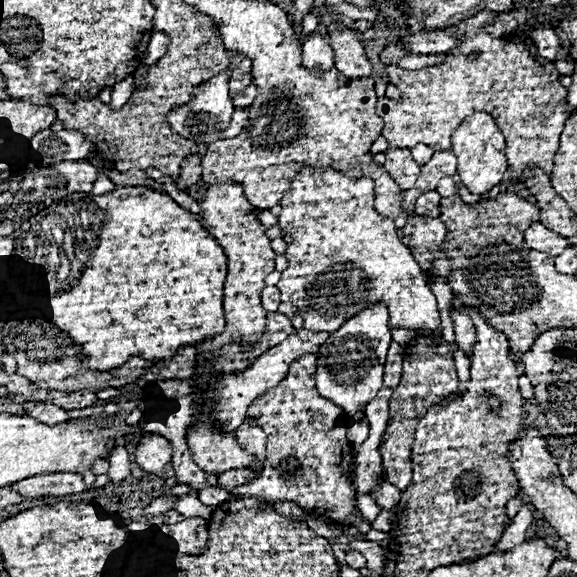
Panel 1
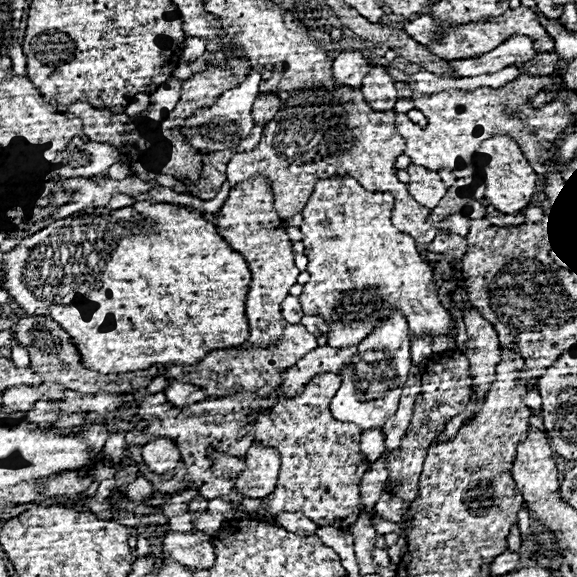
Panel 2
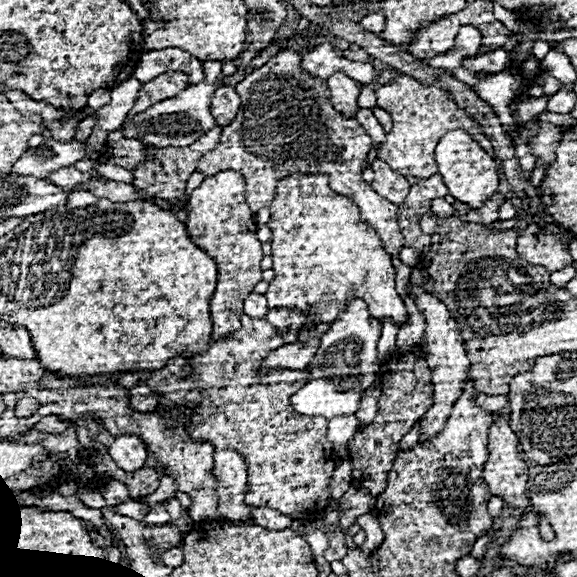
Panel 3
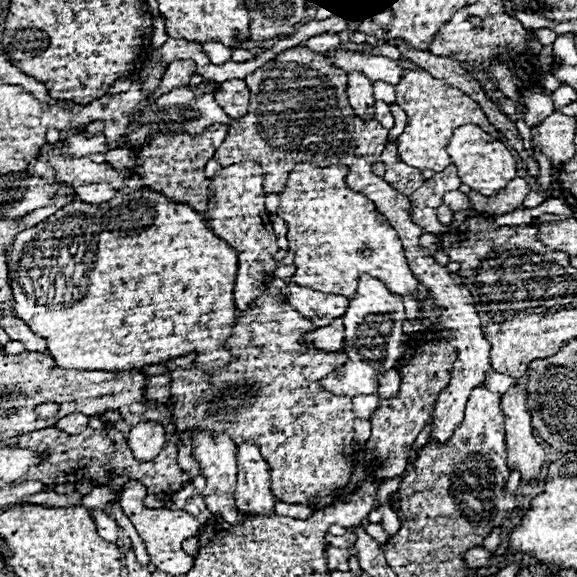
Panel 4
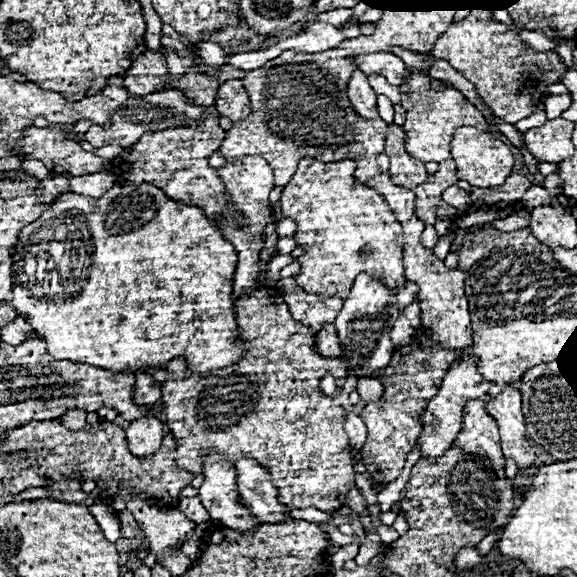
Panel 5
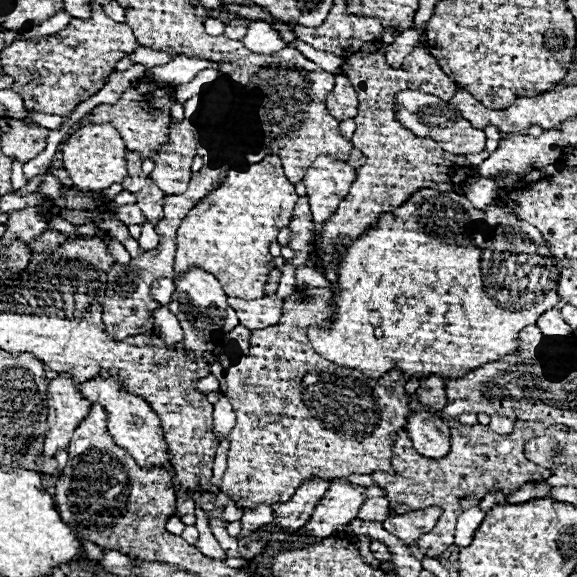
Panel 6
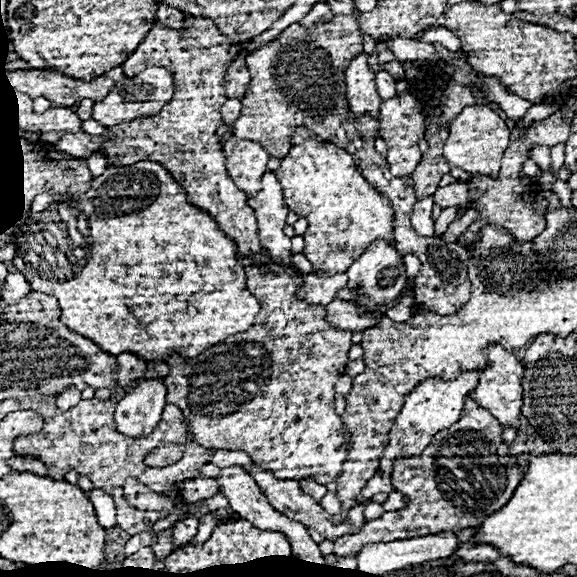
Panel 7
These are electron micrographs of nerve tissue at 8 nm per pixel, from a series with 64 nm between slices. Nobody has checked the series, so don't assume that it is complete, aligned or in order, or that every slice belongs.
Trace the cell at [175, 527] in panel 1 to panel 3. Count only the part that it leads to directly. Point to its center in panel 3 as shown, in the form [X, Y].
[174, 557]

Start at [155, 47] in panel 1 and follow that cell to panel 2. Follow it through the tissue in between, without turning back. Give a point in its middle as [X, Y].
[194, 48]

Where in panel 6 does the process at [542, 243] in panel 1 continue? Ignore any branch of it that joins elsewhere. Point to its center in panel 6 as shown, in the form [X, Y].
[28, 224]

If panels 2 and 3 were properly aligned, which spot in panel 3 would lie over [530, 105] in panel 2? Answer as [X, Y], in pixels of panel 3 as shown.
[489, 97]

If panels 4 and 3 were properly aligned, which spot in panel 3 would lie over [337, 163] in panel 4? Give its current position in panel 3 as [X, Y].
[327, 170]

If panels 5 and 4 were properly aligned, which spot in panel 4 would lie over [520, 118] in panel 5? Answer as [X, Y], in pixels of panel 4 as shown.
[523, 116]

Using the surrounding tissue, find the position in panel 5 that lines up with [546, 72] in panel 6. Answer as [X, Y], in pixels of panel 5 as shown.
[26, 64]

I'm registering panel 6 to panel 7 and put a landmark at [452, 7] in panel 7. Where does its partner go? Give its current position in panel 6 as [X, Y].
[125, 27]

